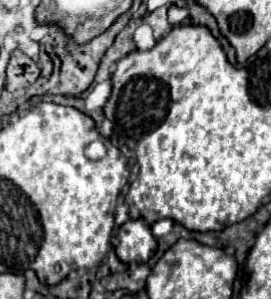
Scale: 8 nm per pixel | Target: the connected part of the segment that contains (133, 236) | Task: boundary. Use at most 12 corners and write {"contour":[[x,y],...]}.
{"contour":[[143,220],[117,232],[121,262],[147,262],[157,242]]}

